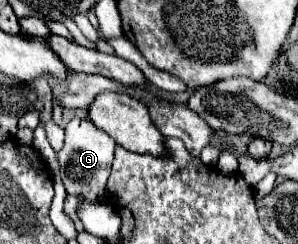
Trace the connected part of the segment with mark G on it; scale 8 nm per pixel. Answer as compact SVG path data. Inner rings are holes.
M72 119L64 127L64 133L66 141L60 151L60 175L68 195L82 195L88 201L102 201L104 185L108 181L110 167L114 161L116 141L104 131L96 129L88 119Z

